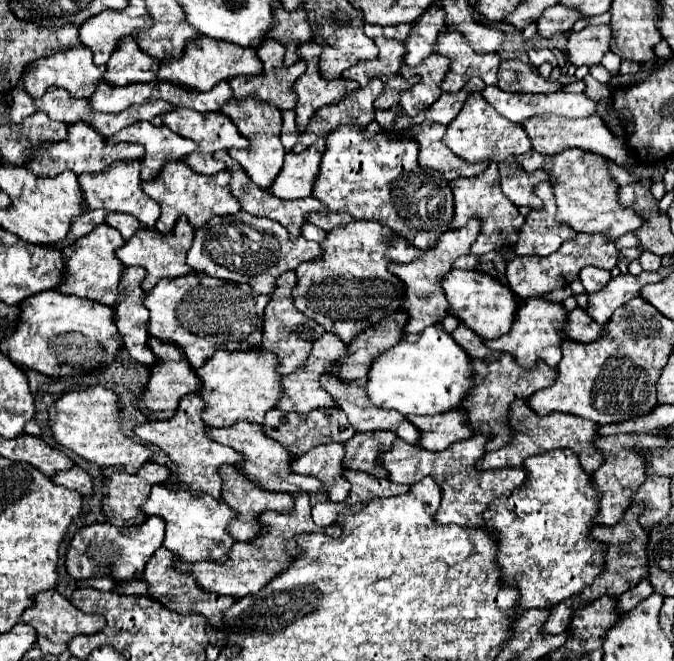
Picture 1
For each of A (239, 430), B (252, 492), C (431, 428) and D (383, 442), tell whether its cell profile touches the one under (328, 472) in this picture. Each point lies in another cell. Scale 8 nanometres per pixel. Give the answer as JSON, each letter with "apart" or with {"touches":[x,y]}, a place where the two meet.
{"A":{"touches":[309,474]},"B":"apart","C":"apart","D":{"touches":[344,457]}}

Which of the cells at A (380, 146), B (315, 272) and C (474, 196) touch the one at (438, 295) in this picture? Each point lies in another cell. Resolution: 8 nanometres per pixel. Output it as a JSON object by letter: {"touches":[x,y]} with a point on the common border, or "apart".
{"A":{"touches":[438,240]},"B":{"touches":[401,278]},"C":{"touches":[466,223]}}

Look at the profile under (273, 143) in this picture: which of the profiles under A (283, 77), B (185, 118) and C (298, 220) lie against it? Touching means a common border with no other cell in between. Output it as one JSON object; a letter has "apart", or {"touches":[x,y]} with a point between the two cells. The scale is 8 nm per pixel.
{"A":{"touches":[260,101]},"B":{"touches":[238,132]},"C":{"touches":[246,171]}}

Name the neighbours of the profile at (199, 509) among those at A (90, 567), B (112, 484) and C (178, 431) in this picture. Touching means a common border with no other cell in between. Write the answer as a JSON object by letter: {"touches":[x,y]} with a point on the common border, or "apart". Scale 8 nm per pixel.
{"A":{"touches":[165,525]},"B":{"touches":[148,497]},"C":{"touches":[198,492]}}

